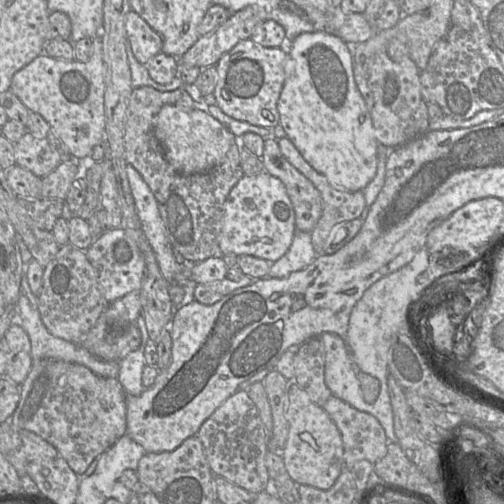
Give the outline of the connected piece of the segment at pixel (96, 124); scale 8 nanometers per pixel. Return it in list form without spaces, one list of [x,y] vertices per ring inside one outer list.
[[[92,39],[92,55],[86,62],[51,58],[43,53],[17,71],[10,91],[28,108],[41,115],[53,133],[75,158],[90,156],[95,145],[106,141],[104,92],[106,68],[102,54],[102,39]]]

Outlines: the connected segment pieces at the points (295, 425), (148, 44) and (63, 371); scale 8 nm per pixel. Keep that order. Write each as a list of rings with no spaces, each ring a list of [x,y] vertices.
[[[297,384],[289,386],[285,393],[285,416],[289,434],[281,455],[286,472],[298,485],[330,489],[345,467],[342,437],[336,424]]]
[[[132,9],[126,15],[125,30],[132,53],[141,64],[162,51],[161,35]]]
[[[42,359],[20,385],[20,400],[11,416],[15,429],[29,430],[53,445],[70,468],[83,475],[90,464],[126,434],[126,392],[117,378],[101,377],[87,367],[59,359]]]

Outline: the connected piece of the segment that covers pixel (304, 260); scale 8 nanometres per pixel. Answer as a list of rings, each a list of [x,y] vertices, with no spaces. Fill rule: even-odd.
[[[296,228],[292,244],[288,251],[276,262],[272,263],[268,278],[285,278],[291,273],[303,270],[317,257],[313,248],[311,235]]]

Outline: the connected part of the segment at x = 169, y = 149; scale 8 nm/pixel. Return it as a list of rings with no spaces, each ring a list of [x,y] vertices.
[[[163,106],[154,118],[154,134],[168,163],[183,174],[210,171],[223,161],[233,144],[240,144],[229,129],[198,107]]]

